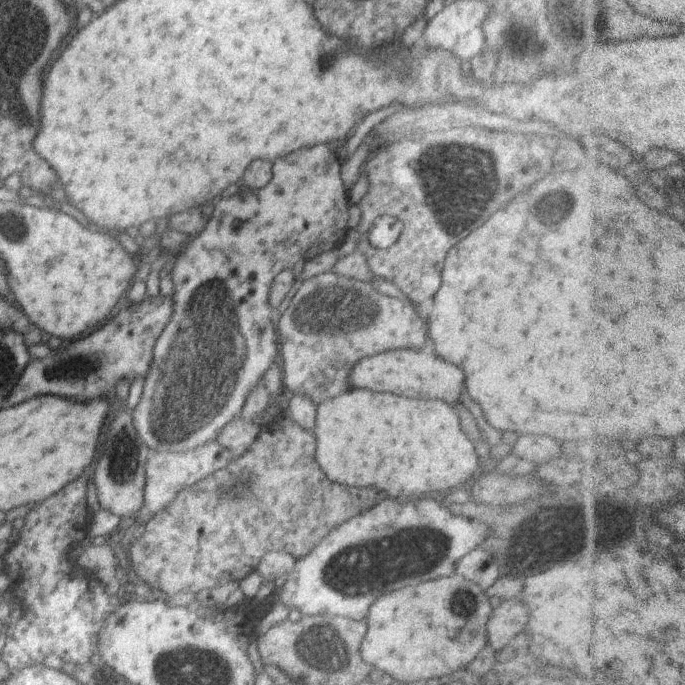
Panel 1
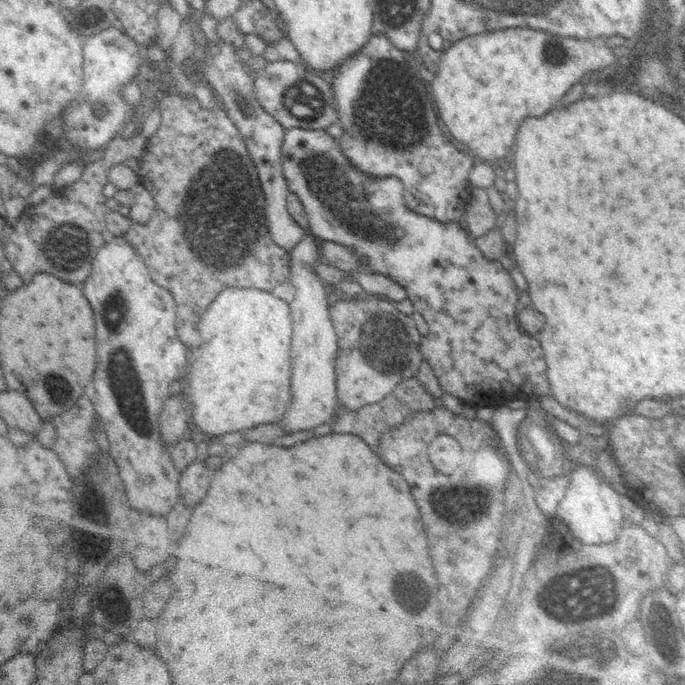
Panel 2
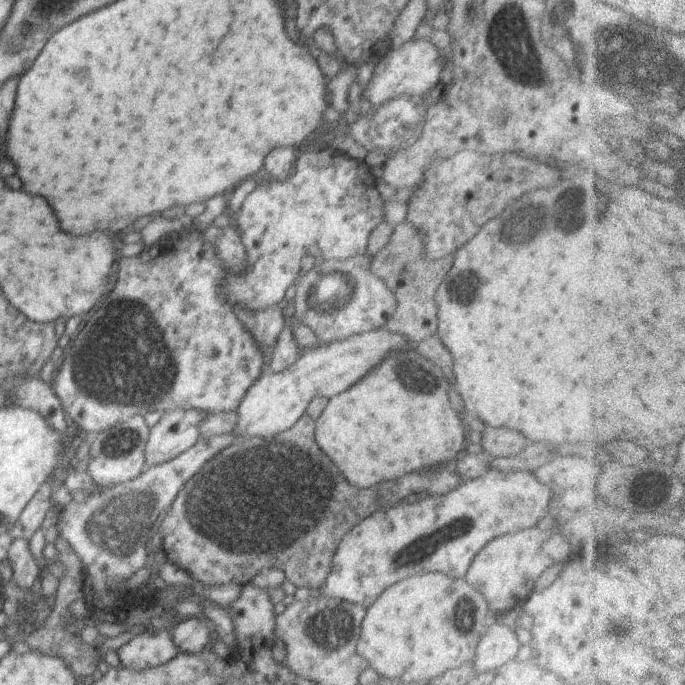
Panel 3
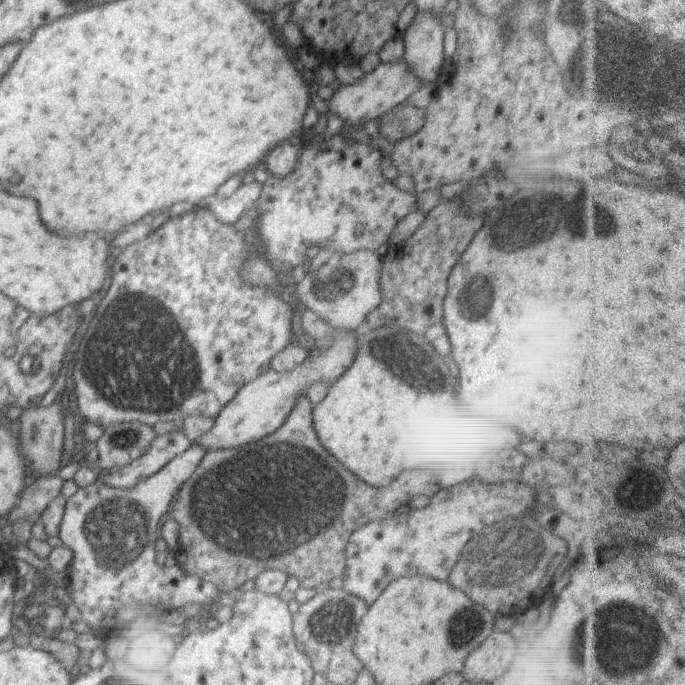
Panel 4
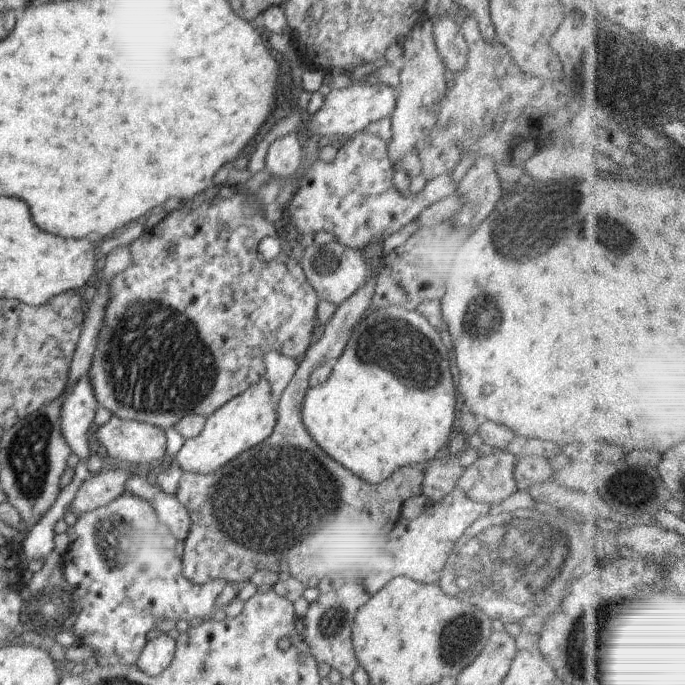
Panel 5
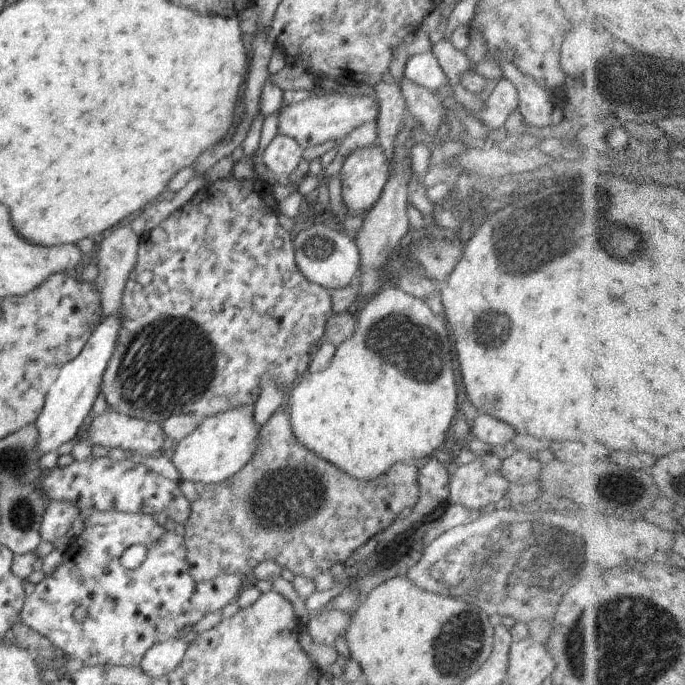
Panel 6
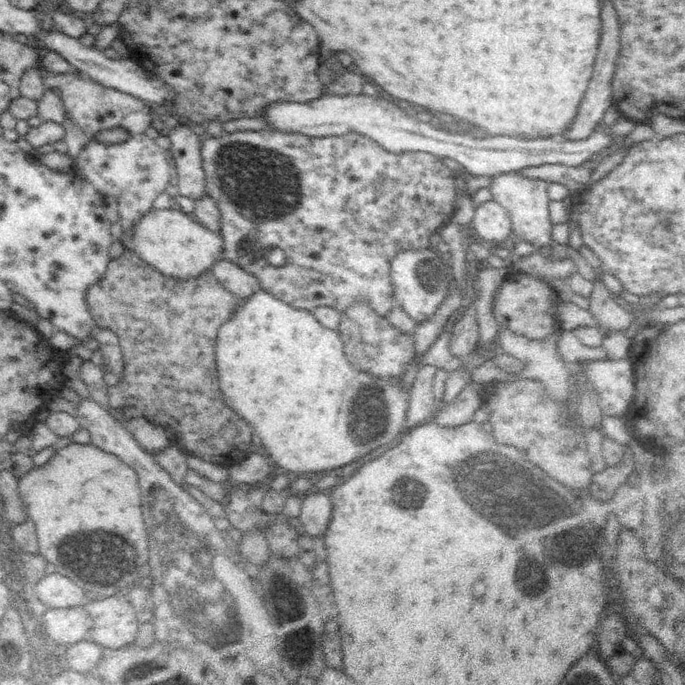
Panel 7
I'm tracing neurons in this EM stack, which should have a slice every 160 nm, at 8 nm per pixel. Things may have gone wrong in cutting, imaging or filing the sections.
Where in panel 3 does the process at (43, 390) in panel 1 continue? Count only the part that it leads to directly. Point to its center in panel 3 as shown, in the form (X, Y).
(165, 340)

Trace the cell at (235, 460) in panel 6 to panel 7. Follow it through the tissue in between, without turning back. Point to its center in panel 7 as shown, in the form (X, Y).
(171, 242)

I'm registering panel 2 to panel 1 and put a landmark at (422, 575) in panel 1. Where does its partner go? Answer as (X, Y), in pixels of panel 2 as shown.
(97, 354)

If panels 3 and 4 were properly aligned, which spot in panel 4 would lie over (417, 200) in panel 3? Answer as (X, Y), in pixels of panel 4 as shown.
(417, 200)

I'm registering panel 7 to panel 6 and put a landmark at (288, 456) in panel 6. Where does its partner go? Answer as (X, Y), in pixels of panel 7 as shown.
(217, 331)

